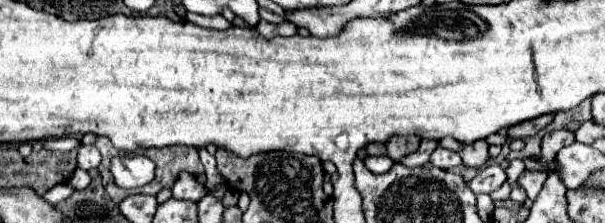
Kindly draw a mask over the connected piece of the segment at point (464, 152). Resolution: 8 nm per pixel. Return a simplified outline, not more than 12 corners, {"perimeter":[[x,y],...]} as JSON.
{"perimeter":[[443,138],[441,146],[457,152],[463,164],[479,168],[489,160],[485,140],[459,144]]}

